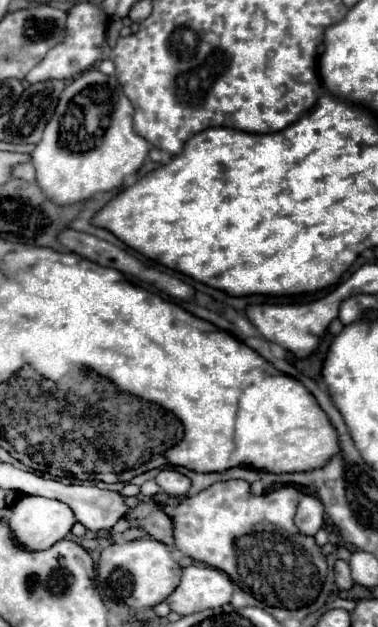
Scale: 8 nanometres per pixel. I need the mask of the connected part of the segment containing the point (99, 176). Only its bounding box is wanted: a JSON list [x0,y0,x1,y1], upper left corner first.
[30,69,150,205]

